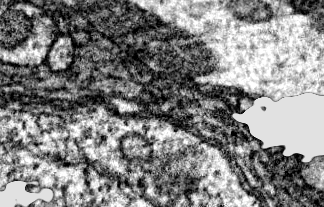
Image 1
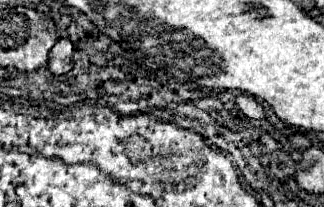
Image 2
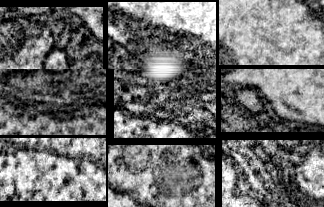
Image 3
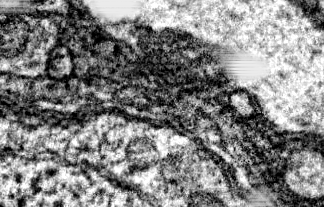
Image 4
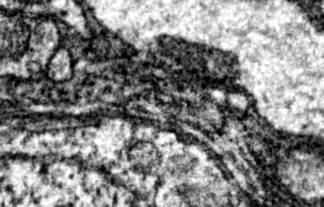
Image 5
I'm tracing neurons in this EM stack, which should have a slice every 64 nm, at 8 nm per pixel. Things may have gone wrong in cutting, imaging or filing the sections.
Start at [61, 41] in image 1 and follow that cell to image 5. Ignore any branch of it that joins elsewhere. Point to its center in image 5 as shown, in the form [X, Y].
[60, 69]

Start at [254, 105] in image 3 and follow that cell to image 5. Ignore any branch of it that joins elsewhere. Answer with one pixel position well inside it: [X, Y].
[240, 102]

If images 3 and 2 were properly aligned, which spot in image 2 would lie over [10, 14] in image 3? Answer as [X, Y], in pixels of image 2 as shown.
[15, 7]

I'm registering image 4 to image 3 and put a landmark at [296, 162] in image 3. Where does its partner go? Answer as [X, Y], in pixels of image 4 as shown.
[290, 160]

